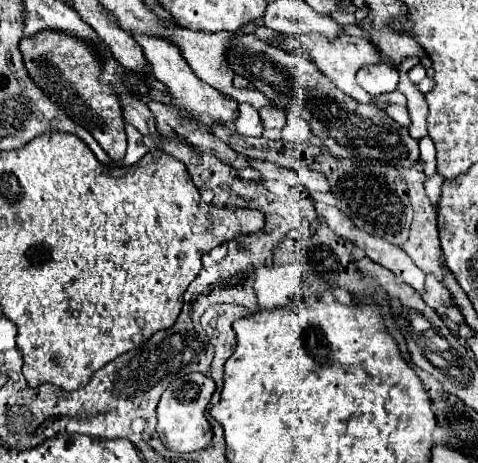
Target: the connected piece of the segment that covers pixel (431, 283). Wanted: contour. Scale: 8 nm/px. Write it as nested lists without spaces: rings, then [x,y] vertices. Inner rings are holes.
[[[427,275],[427,289],[421,293],[425,303],[433,309],[441,309],[441,307],[455,307],[455,301],[451,297],[451,293],[433,277],[433,275]]]

